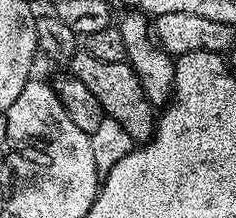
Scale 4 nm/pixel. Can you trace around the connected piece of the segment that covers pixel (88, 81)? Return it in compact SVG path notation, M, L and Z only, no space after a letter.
M84 48L68 61L69 73L73 74L80 84L84 84L91 90L92 96L100 100L100 108L106 113L107 118L116 120L120 124L134 144L145 144L154 137L154 127L156 125L156 108L148 100L136 72L130 67L130 63L109 62L108 60L96 60Z

